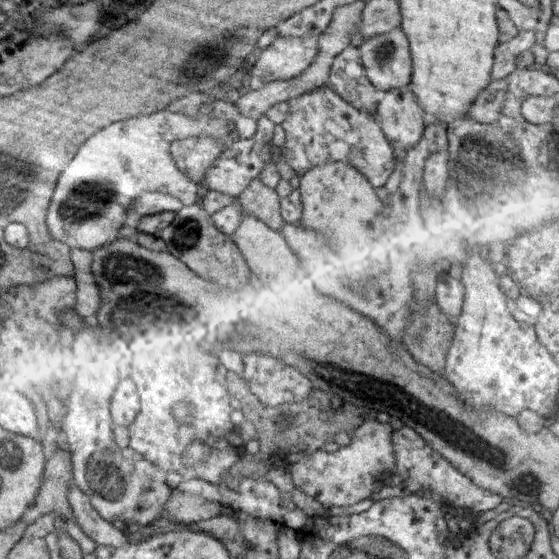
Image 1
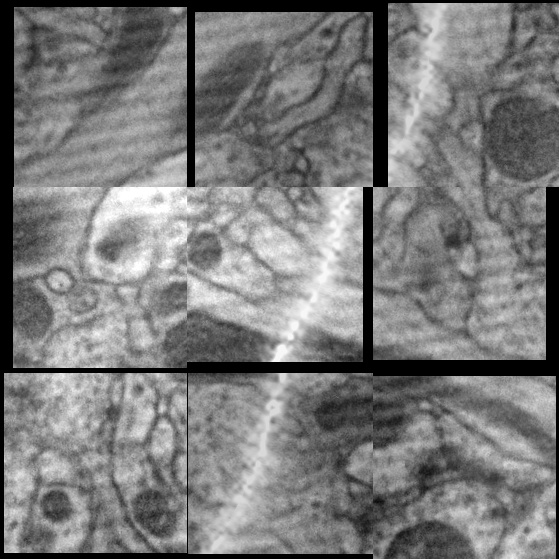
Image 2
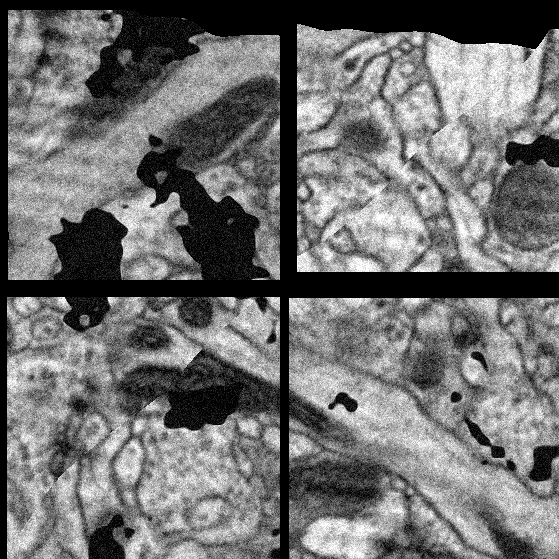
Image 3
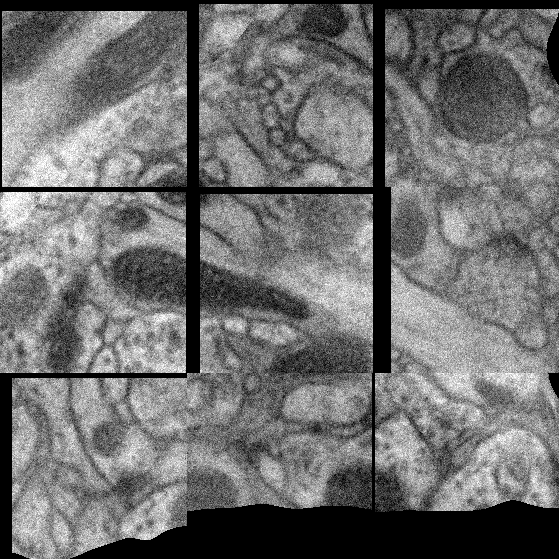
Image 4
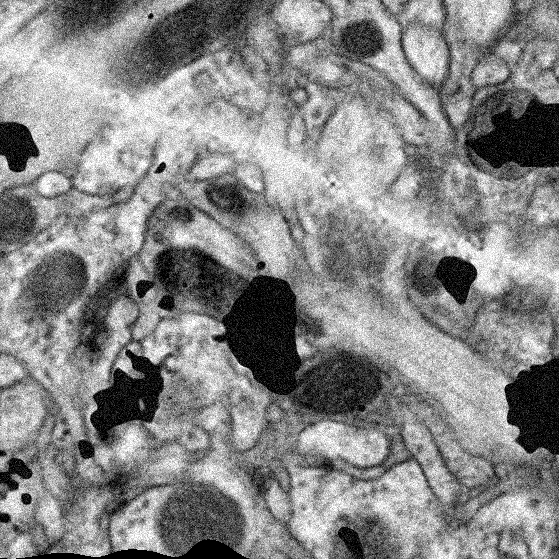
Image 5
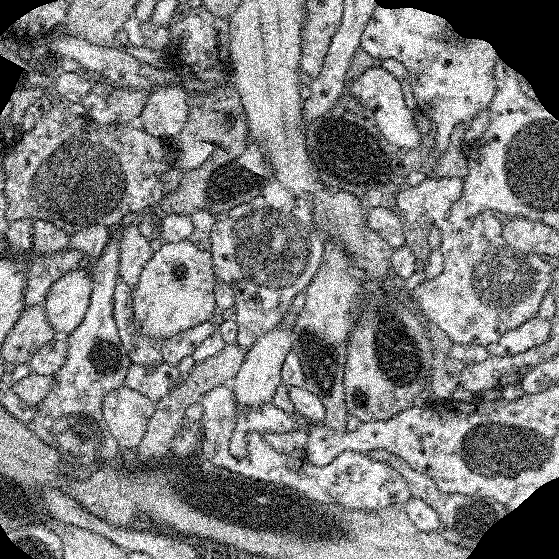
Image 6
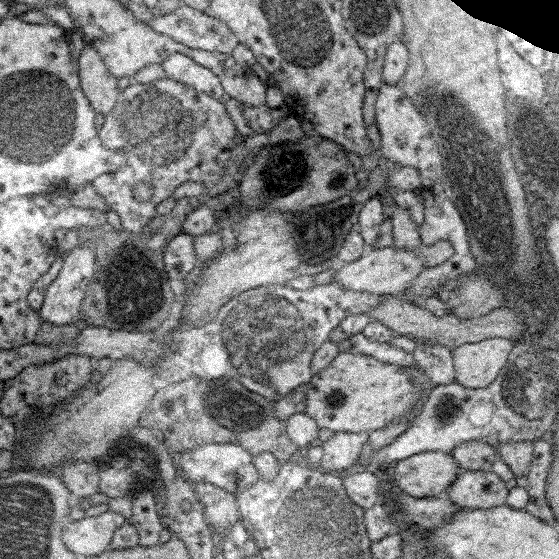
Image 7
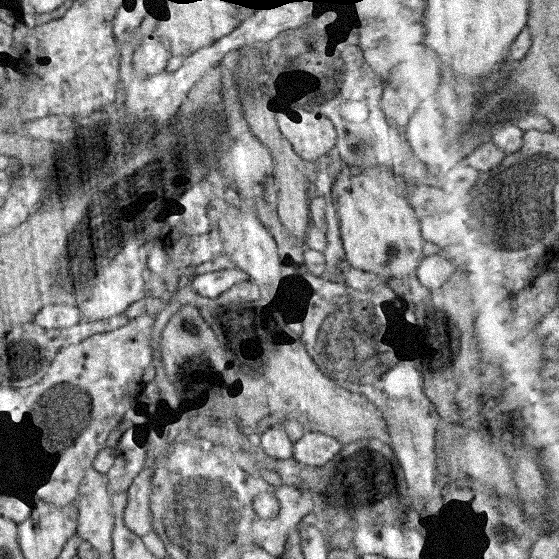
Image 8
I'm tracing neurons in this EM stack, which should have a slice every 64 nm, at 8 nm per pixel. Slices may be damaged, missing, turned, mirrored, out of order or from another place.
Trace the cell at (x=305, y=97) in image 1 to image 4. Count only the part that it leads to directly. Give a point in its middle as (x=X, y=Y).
(x=339, y=69)

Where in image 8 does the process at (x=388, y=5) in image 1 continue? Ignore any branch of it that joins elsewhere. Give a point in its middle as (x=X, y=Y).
(x=397, y=104)

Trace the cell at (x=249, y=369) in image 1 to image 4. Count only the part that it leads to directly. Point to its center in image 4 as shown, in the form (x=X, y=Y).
(x=279, y=335)

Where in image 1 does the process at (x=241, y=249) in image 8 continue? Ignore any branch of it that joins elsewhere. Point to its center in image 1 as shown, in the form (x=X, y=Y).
(x=269, y=255)

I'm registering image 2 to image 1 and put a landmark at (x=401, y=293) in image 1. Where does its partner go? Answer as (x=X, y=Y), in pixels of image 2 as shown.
(x=413, y=264)

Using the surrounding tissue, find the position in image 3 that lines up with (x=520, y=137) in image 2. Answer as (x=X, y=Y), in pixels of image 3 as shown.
(x=528, y=206)

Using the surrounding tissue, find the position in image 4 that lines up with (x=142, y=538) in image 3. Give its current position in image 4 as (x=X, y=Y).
(x=139, y=444)

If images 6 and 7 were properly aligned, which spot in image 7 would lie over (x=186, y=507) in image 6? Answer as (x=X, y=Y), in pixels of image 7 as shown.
(x=524, y=259)

